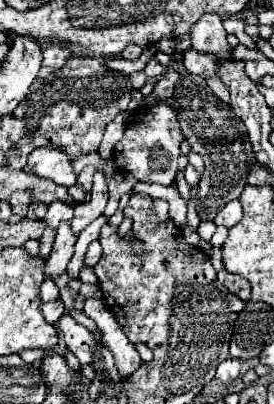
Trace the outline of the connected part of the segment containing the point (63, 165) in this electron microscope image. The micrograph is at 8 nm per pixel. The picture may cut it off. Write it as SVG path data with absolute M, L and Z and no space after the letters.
M40 147L34 149L28 157L28 165L24 171L34 171L38 177L52 179L58 185L72 187L76 183L76 173L72 169L70 157L64 153L64 149L56 147Z

